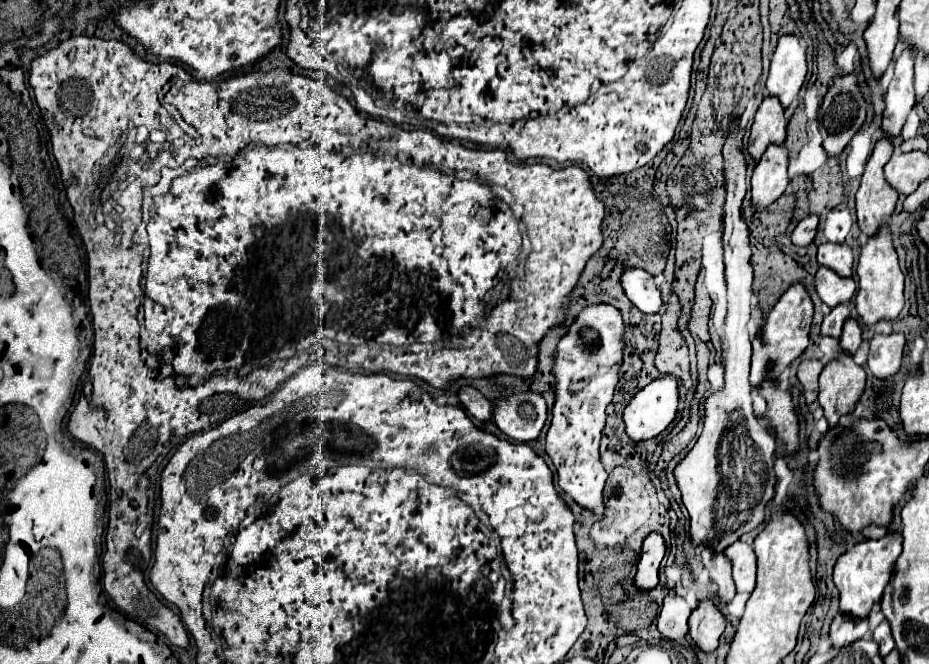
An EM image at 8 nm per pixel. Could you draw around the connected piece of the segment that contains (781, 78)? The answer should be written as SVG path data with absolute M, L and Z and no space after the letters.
M784 34L772 56L770 76L766 82L766 92L780 98L784 108L788 108L794 96L800 92L808 74L806 46L794 34Z

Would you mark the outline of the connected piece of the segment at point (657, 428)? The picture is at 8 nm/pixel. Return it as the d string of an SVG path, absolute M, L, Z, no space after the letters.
M664 376L642 388L626 406L624 422L632 440L660 436L678 418L678 380Z

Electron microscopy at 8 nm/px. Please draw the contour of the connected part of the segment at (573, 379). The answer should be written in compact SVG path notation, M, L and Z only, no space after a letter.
M596 304L584 308L568 334L558 342L554 354L556 374L556 404L552 408L552 424L546 436L546 454L552 458L558 472L558 486L582 508L594 516L604 516L604 484L606 470L600 462L600 438L606 424L606 406L612 400L618 370L622 366L624 324L618 308Z

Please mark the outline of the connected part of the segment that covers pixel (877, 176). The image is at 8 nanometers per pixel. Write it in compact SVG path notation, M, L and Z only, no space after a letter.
M882 136L874 144L874 152L866 164L860 188L856 192L858 226L866 236L874 236L874 232L878 232L882 220L894 212L898 200L898 192L888 184L882 170L892 152L894 146L890 136Z

